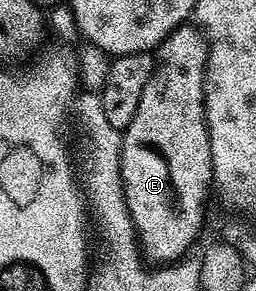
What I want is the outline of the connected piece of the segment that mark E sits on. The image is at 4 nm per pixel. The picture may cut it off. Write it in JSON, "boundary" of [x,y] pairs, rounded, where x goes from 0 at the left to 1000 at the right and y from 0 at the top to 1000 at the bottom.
{"boundary":[[[723,82],[633,137],[602,196],[609,216],[586,275],[570,275],[539,385],[523,385],[523,412],[508,412],[469,478],[469,615],[551,876],[594,907],[668,907],[723,883],[762,838],[797,777],[813,639],[820,653],[832,636],[820,467],[797,395],[797,230],[813,220],[813,148],[762,86]]]}

